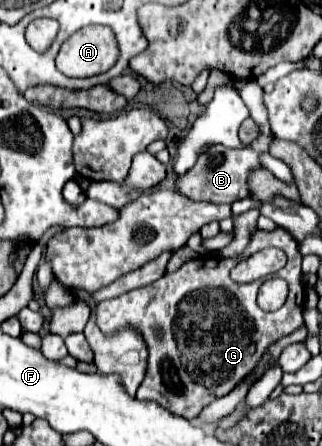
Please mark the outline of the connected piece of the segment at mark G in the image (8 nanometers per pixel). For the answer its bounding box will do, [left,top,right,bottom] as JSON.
[98,228,306,420]

